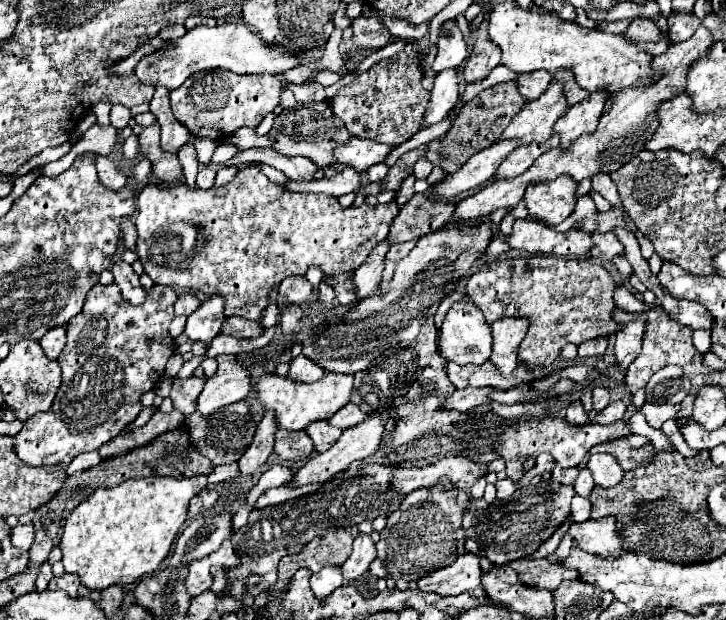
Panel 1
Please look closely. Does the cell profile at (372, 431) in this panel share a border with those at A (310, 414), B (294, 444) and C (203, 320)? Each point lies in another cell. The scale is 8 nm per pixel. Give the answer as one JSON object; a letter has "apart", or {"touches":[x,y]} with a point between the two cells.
{"A":"apart","B":{"touches":[306,460]},"C":"apart"}

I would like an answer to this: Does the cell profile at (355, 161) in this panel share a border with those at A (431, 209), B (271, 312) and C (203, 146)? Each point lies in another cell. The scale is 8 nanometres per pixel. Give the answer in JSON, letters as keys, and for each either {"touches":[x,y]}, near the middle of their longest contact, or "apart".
{"A":"apart","B":"apart","C":"apart"}

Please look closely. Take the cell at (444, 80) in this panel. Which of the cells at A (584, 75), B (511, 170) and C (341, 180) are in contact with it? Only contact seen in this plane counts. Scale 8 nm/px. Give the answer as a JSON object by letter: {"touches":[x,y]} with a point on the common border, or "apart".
{"A":"apart","B":"apart","C":"apart"}

